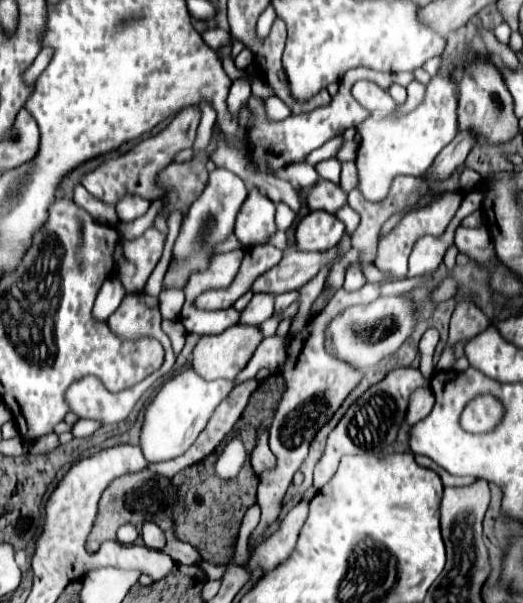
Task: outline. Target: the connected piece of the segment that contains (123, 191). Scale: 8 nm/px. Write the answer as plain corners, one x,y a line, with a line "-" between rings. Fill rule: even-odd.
197,105
185,107
183,111
177,113
177,117
157,135
141,141
139,145
135,145
127,155
121,155
117,159
111,159
107,163
103,163
101,167
97,167
95,171
87,173
81,183
83,187
97,199
101,199
103,203
111,203
115,205
119,201
119,197
123,195
141,195
143,199
155,201
163,195
163,191
155,185
155,177
157,173
167,167
175,153
179,153
181,149
189,149
195,141
195,133
197,133
197,125
201,119
201,109

